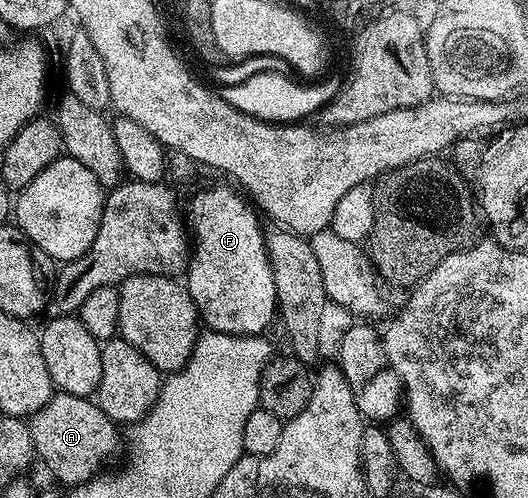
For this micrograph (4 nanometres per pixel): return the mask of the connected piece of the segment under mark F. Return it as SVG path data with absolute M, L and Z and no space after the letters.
M211 188L208 192L199 192L191 200L191 216L189 212L189 226L193 231L193 253L189 258L189 267L185 273L185 283L189 294L195 303L195 309L199 312L200 321L212 332L224 332L234 336L257 336L266 333L271 319L276 319L277 307L275 299L274 271L267 257L264 229L259 226L259 220L254 212L233 192L225 188Z

